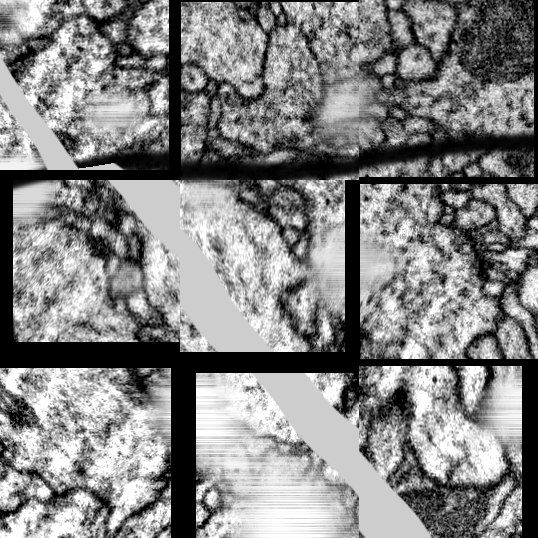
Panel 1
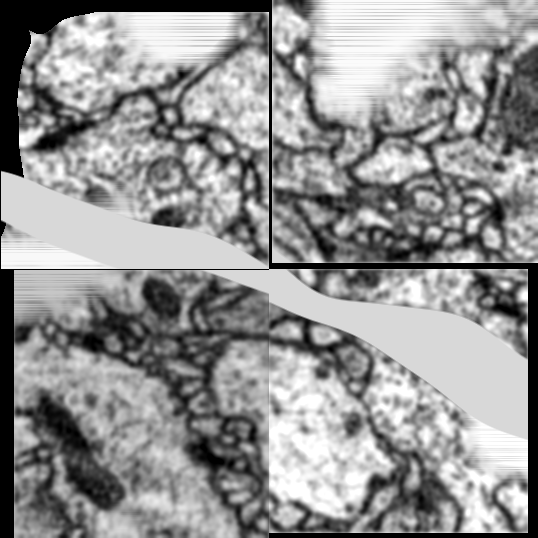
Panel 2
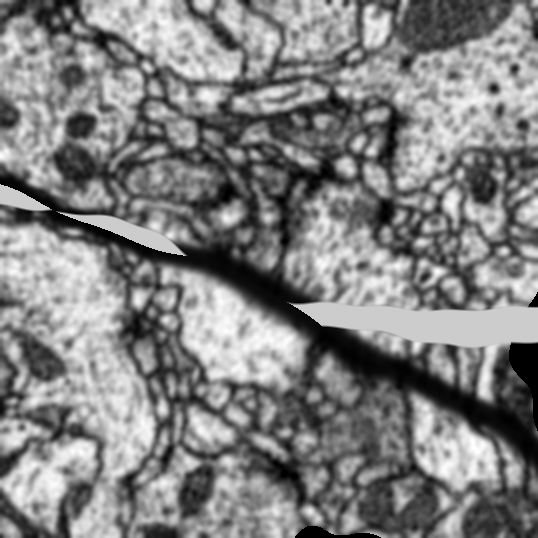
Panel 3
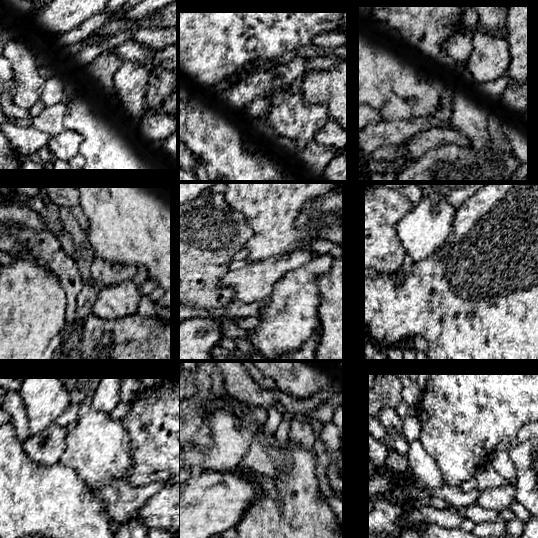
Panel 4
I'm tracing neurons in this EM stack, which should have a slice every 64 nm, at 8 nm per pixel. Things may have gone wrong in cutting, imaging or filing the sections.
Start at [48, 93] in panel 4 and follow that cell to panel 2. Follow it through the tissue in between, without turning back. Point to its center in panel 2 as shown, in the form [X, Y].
[182, 366]

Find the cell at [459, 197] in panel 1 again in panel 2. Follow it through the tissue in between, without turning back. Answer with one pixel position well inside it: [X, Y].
[508, 287]

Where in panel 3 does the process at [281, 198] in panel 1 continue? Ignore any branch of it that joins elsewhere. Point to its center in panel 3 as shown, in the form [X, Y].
[264, 257]

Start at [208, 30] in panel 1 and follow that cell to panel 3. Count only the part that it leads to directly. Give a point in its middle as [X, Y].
[147, 14]

